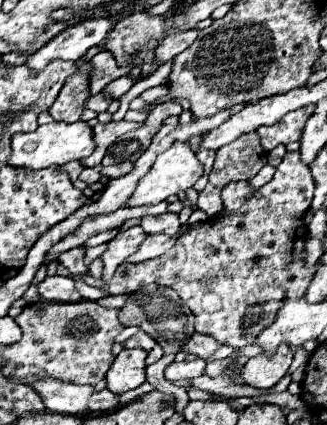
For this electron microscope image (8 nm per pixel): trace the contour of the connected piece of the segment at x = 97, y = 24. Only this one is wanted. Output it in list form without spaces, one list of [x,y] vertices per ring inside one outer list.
[[[101,17],[101,19],[85,19],[77,25],[71,25],[63,29],[57,37],[53,37],[45,47],[41,47],[37,53],[33,53],[25,63],[31,69],[43,69],[53,59],[65,59],[65,61],[77,61],[85,55],[89,47],[103,45],[109,31],[113,29],[115,19],[113,17]]]

